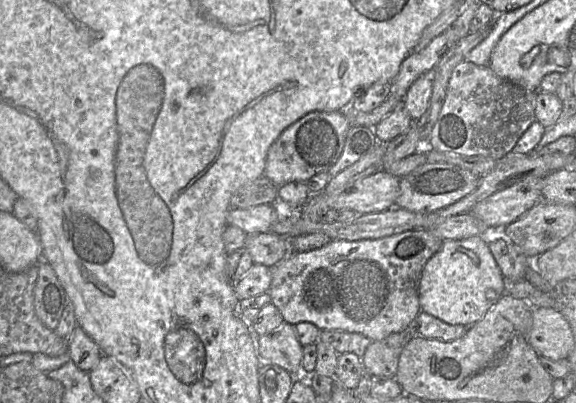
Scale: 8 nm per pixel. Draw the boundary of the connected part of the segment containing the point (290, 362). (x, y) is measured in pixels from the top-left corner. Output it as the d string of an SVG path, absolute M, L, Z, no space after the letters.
M283 323L268 335L258 336L257 352L263 362L278 365L295 376L302 376L303 346L295 327Z

